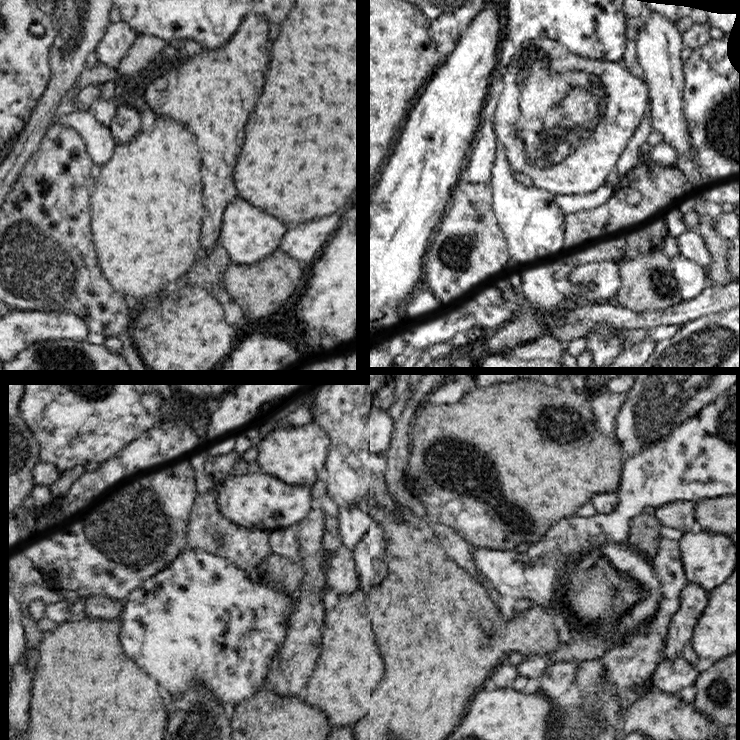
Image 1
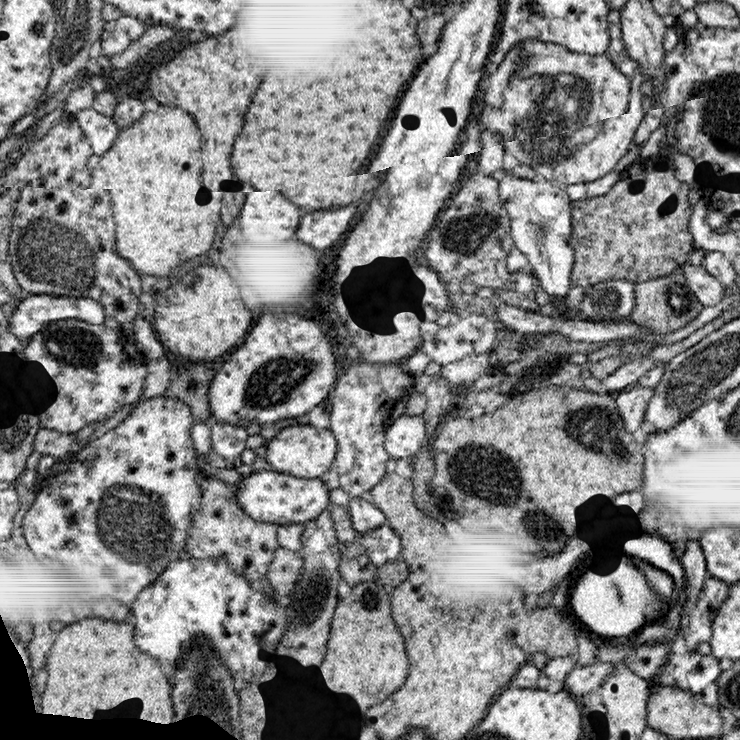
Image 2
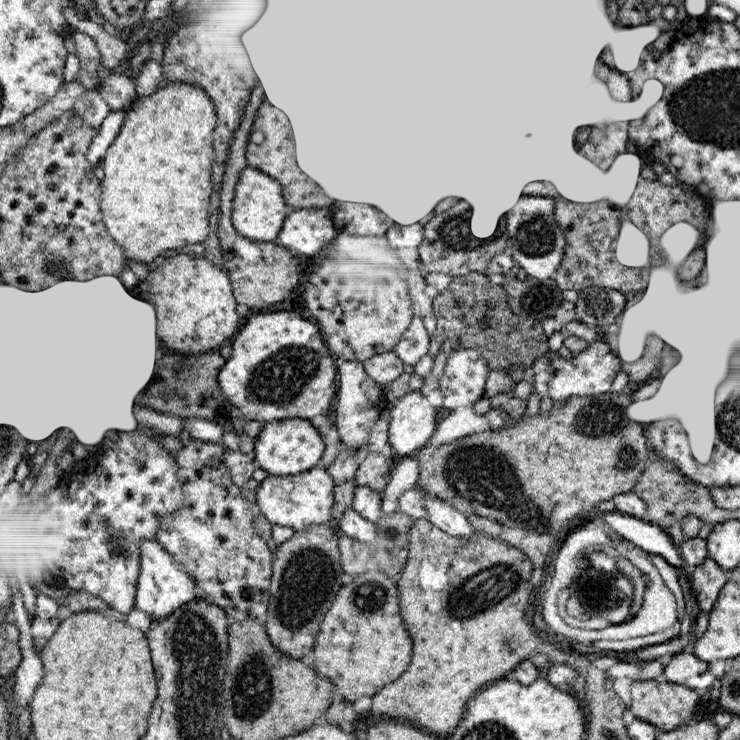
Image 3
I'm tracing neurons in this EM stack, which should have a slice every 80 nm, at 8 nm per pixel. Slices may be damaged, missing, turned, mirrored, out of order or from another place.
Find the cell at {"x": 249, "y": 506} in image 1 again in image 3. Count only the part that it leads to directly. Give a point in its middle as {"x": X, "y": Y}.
{"x": 299, "y": 502}

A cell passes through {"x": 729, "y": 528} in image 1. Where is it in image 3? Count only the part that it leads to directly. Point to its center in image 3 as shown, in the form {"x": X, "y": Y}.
{"x": 731, "y": 498}

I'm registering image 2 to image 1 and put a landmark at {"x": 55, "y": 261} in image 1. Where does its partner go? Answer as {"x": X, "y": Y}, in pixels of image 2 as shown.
{"x": 73, "y": 245}

